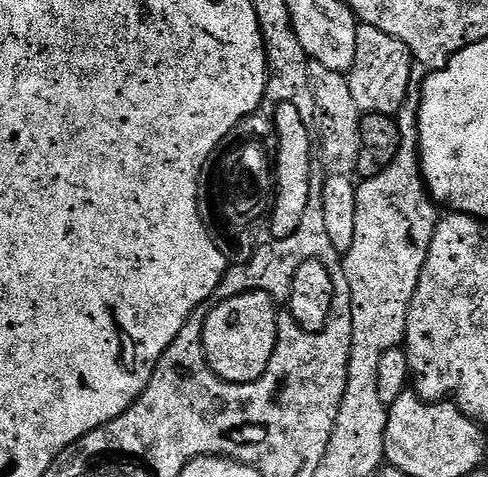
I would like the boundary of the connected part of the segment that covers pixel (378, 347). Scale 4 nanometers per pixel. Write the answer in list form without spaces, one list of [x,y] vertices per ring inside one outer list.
[[[414,64],[411,71],[411,83],[407,83],[407,99],[403,99],[403,107],[399,107],[399,111],[395,114],[395,120],[401,132],[402,146],[389,165],[366,176],[369,178],[358,187],[357,202],[352,206],[355,211],[355,239],[351,244],[351,249],[343,254],[343,264],[347,275],[347,287],[351,287],[353,338],[351,339],[349,368],[353,371],[377,370],[383,355],[404,342],[411,299],[415,295],[415,287],[419,283],[423,263],[427,263],[427,251],[431,247],[431,239],[437,230],[439,209],[425,187],[425,176],[421,174],[419,152],[421,140],[419,111],[426,76],[425,66]]]

